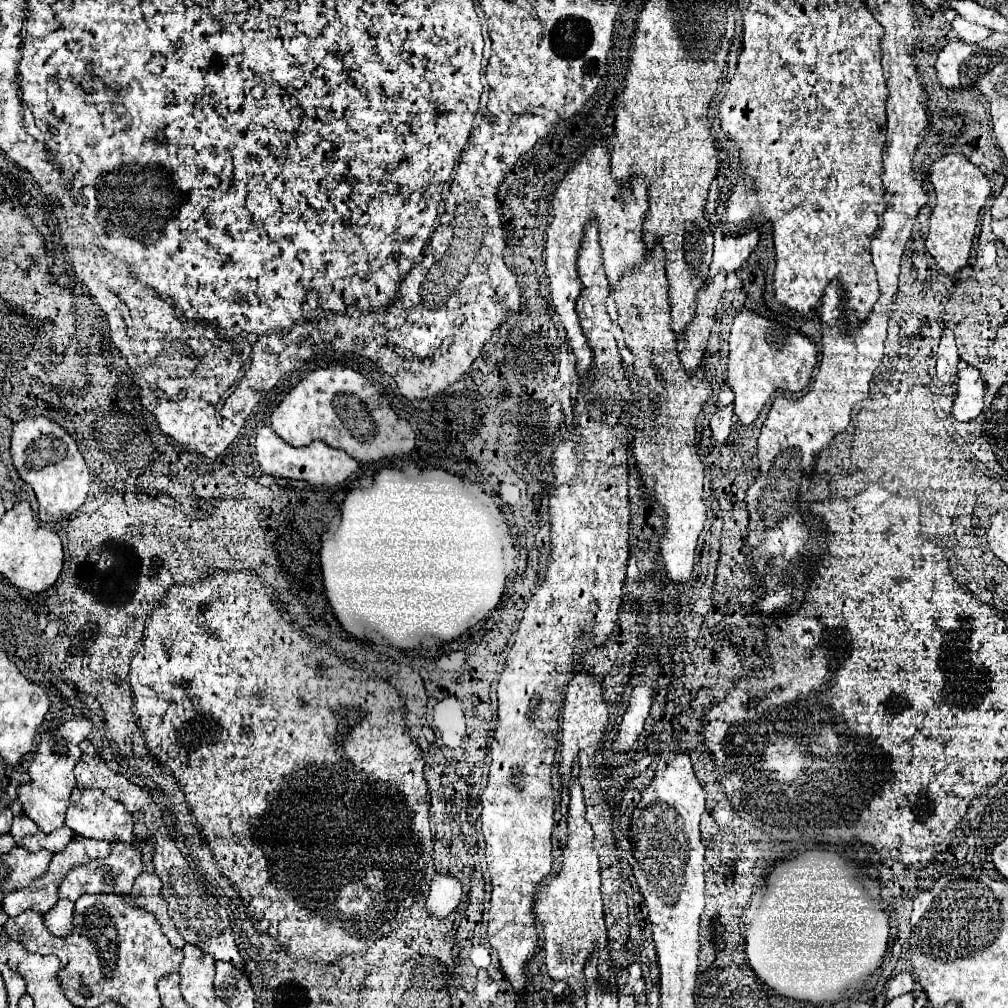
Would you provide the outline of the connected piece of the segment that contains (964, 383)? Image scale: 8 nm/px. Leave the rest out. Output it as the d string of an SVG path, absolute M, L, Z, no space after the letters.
M965 366L959 370L959 380L955 386L955 404L953 404L953 416L959 422L971 422L977 418L983 410L983 396L985 396L985 384L981 380L981 374L973 366Z

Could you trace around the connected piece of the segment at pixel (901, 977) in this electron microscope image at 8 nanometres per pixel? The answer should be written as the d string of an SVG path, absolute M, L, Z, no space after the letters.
M899 972L887 990L887 1000L893 1000L897 996L903 996L907 992L913 992L913 976L909 972Z

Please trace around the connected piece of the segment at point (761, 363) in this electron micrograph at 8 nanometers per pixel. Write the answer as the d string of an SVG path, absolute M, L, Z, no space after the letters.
M741 310L733 320L727 362L727 384L735 394L735 414L741 424L753 424L775 390L803 390L809 384L815 362L817 350L809 338L783 324Z

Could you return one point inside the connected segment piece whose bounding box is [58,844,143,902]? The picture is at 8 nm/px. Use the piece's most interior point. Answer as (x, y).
(116, 873)

